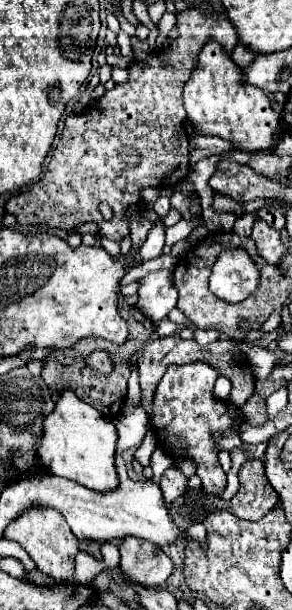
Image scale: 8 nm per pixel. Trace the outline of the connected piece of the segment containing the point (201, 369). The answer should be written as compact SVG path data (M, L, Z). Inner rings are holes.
M189 362L189 364L171 364L155 388L153 404L151 404L151 426L155 430L157 446L169 454L171 458L189 458L197 466L197 476L201 478L203 490L221 496L227 484L225 472L219 464L219 448L215 436L231 430L231 426L241 426L245 422L243 412L229 402L217 400L213 394L217 370L205 362Z

